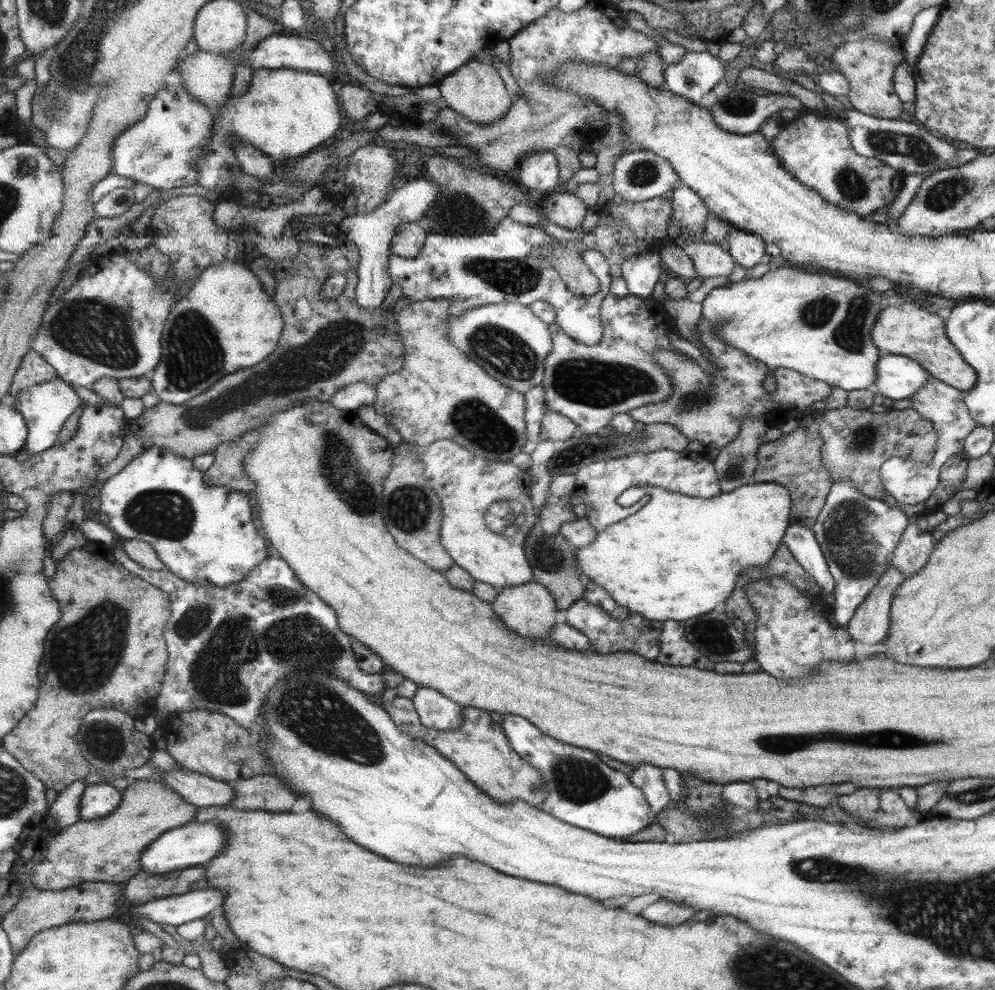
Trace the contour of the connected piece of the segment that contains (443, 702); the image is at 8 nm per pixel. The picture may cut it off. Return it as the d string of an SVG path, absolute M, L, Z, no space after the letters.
M418 686L412 700L422 724L436 730L461 728L464 708L442 696L438 690Z

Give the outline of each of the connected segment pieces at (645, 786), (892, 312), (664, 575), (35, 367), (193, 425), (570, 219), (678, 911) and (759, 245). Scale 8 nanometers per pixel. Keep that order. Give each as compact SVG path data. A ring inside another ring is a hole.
M638 764L629 776L634 785L642 789L653 816L660 813L662 808L673 805L661 768L652 764Z
M905 302L880 310L871 336L881 353L913 358L929 372L932 378L958 390L970 390L979 380L978 373L973 366L967 364L944 330L946 328L944 328L944 322L940 316L930 314L928 310L924 310L924 307L920 308L916 304Z
M751 483L745 486L740 486L732 492L725 492L722 490L721 494L714 496L714 498L694 498L694 496L684 496L678 492L670 492L664 488L654 487L651 494L651 499L641 508L640 511L632 513L632 516L624 518L622 522L610 525L597 533L597 538L586 548L577 548L577 562L578 570L583 578L587 580L590 578L592 582L596 582L598 586L606 589L606 592L613 596L614 600L626 608L628 613L638 614L642 619L648 621L676 620L686 621L690 618L697 618L702 614L708 614L715 610L720 610L734 592L734 587L737 586L738 578L741 578L742 571L746 571L748 567L760 567L770 563L770 559L777 554L778 547L784 542L784 536L792 524L792 504L793 498L789 489L784 485L775 483Z
M32 349L26 355L25 362L16 376L11 395L18 397L21 392L28 390L28 388L51 382L59 377L58 370L50 364L45 356L42 356L40 352Z
M312 241L298 243L298 255L278 259L271 273L276 281L275 295L285 328L276 352L267 356L270 360L265 359L262 364L250 368L250 376L246 370L226 376L186 403L161 402L146 409L142 416L134 419L134 428L126 433L121 455L100 472L101 483L108 483L127 468L126 464L134 456L150 448L165 448L190 459L213 454L220 444L241 438L245 432L258 428L278 412L299 406L306 400L330 401L338 391L352 383L376 385L386 376L401 371L405 350L393 311L381 307L368 311L358 304L356 287L359 277L354 269L348 271L346 291L335 301L324 302L320 291L330 274L324 254L330 247ZM378 327L384 327L384 335L377 332Z
M553 191L542 201L539 211L566 230L581 228L587 206L574 193Z
M658 899L645 907L640 915L648 921L654 921L661 925L674 926L685 923L696 914L696 909L690 905L680 905L674 901Z
M730 226L726 241L736 264L743 266L746 270L750 270L756 264L768 259L767 253L764 251L765 242L758 235Z

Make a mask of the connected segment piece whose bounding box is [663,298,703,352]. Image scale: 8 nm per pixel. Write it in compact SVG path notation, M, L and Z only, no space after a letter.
M684 298L684 300L666 300L663 306L672 317L676 318L677 328L682 336L703 352L703 347L695 334L696 325L702 317L702 303Z

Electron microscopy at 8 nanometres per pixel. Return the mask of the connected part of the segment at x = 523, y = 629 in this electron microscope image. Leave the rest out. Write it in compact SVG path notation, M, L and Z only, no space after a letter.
M533 581L520 586L504 587L496 595L492 606L497 618L523 637L549 638L550 631L557 623L556 598L545 585L541 585L539 582Z

